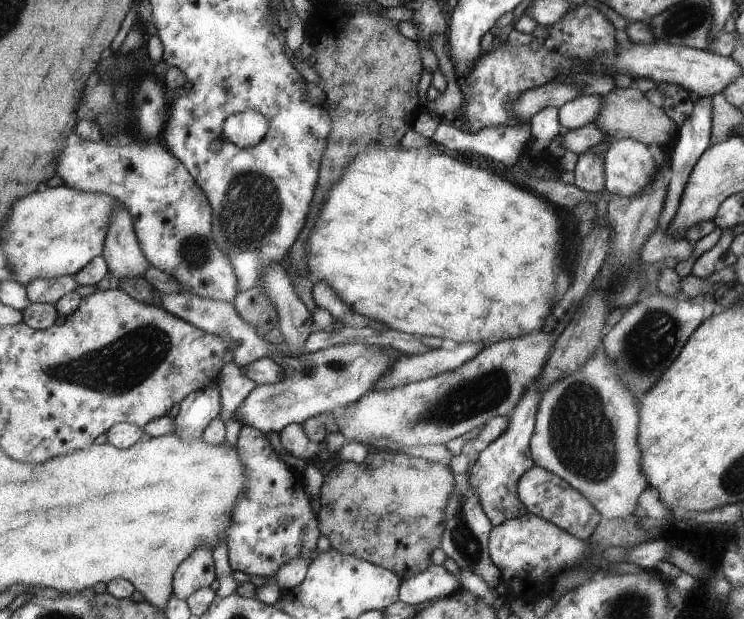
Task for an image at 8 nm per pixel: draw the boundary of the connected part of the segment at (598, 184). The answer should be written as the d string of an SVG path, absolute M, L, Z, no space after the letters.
M592 150L579 156L576 164L576 182L574 185L589 194L605 191L606 176L604 176L604 158L594 154Z

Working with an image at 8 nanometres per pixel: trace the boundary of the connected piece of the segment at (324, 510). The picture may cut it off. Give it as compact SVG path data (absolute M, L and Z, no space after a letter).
M381 447L374 453L369 453L368 458L362 463L354 463L351 461L342 460L332 470L324 475L324 484L320 490L320 511L319 512L319 528L322 534L326 536L331 543L331 548L342 555L356 556L361 560L379 565L382 568L390 569L391 572L398 574L403 581L412 579L420 572L425 572L430 567L430 554L432 550L438 548L440 538L443 538L443 533L446 531L446 509L448 500L451 499L451 493L455 491L455 475L448 468L445 462L432 462L424 458L416 458L408 456L405 453L394 453L386 447Z

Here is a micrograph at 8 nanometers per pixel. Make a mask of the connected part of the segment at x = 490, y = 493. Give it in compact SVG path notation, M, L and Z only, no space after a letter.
M533 383L524 392L523 399L516 404L512 416L508 418L506 432L491 444L479 447L473 459L470 472L472 490L480 498L480 505L484 513L490 518L493 526L503 524L506 520L527 513L524 504L519 498L519 481L535 467L531 456L531 437L535 435L535 420L542 397L542 390Z

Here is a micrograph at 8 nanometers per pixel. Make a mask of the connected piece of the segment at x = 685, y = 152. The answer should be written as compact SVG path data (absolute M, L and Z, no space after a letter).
M698 96L698 101L694 102L693 112L691 116L686 118L686 122L682 124L682 127L678 127L678 131L671 141L673 143L670 174L668 174L667 182L667 195L665 197L665 203L663 205L662 219L659 221L659 228L668 228L668 224L672 224L674 220L674 214L678 210L678 204L682 200L682 194L688 178L691 176L692 170L696 165L696 162L700 159L700 156L711 146L710 138L712 136L712 96Z

